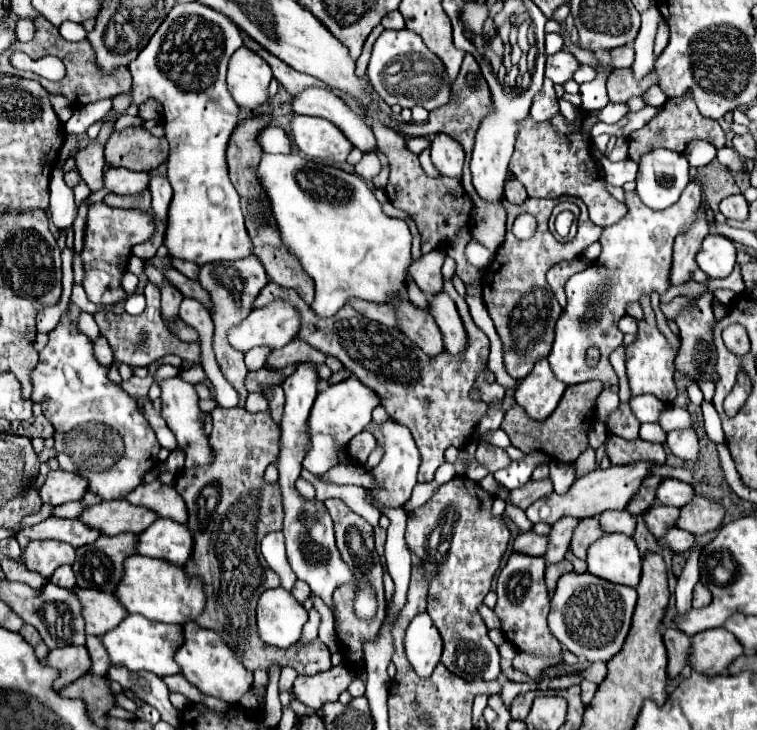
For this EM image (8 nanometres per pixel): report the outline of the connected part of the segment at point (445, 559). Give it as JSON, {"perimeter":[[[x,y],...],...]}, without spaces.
{"perimeter":[[[454,477],[408,517],[406,527],[408,549],[422,563],[424,577],[428,579],[426,613],[432,617],[444,641],[440,661],[452,675],[466,681],[472,681],[476,675],[492,675],[496,679],[500,673],[498,649],[478,615],[478,607],[490,591],[492,577],[500,567],[510,539],[506,523],[490,515],[492,501],[494,497],[480,489],[480,485],[466,477]]]}

